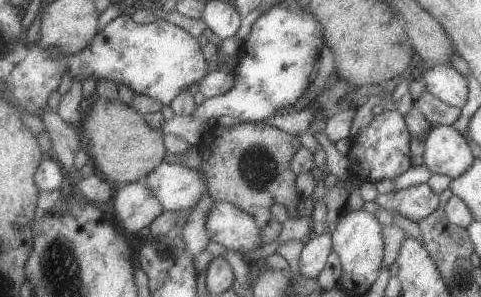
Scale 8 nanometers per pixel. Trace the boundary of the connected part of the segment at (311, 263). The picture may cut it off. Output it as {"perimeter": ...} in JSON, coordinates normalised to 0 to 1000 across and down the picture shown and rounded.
{"perimeter":[[[682,785],[632,805],[632,832],[620,859],[620,906],[634,936],[659,936],[690,845],[688,795]]]}

